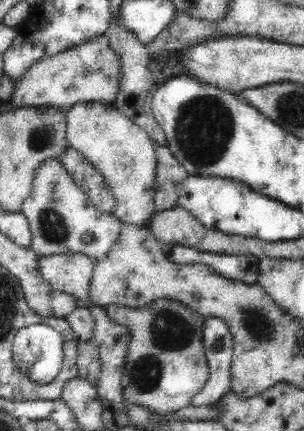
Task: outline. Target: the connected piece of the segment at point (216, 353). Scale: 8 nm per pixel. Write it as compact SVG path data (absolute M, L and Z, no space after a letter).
M205 317L203 322L203 346L209 369L205 386L191 400L191 405L213 405L223 395L231 392L231 362L234 342L229 325L221 318Z

